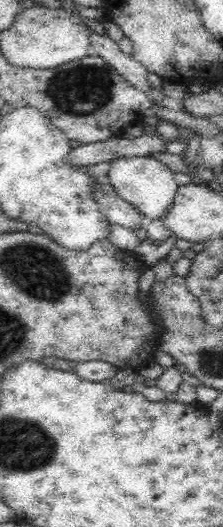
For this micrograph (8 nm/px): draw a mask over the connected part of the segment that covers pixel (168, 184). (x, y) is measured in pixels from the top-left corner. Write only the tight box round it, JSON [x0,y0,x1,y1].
[106,157,178,221]

